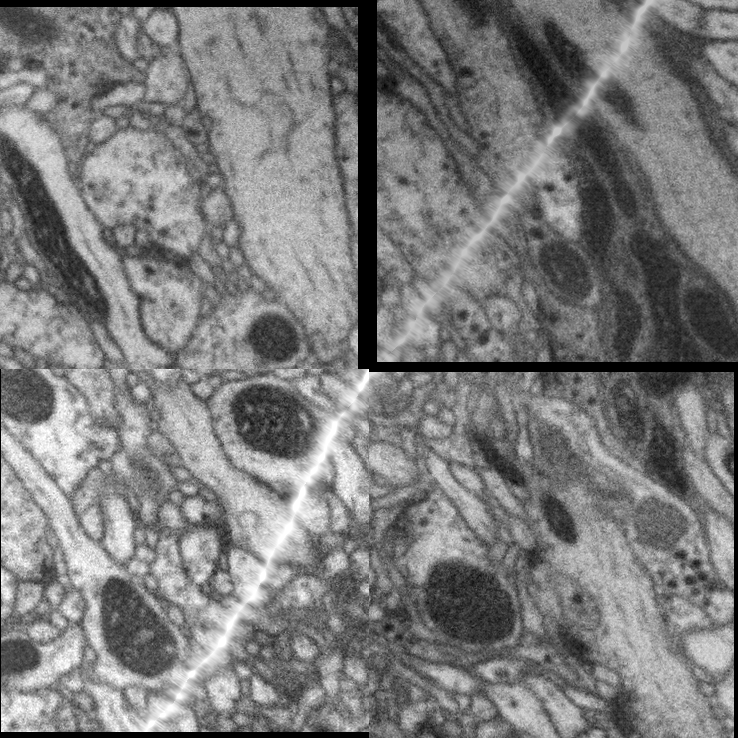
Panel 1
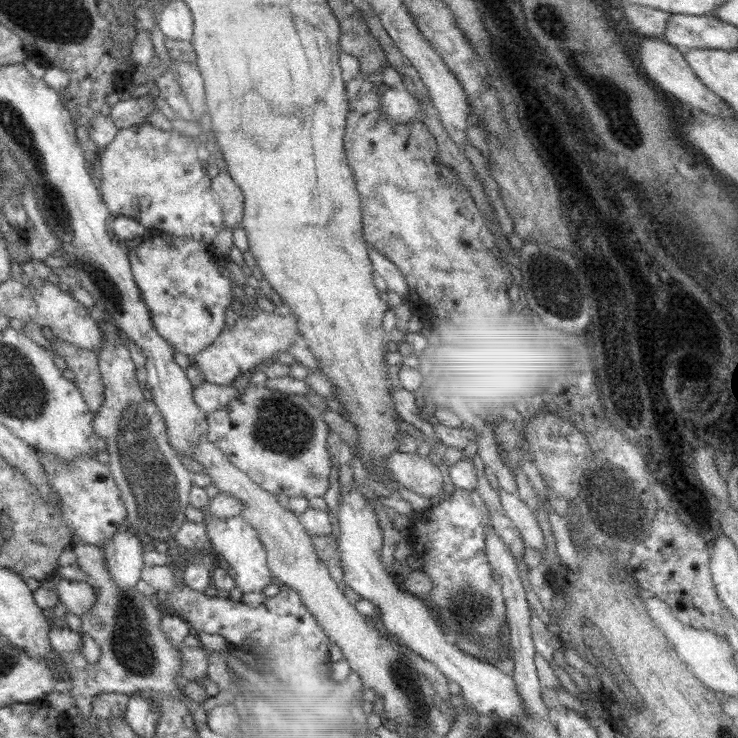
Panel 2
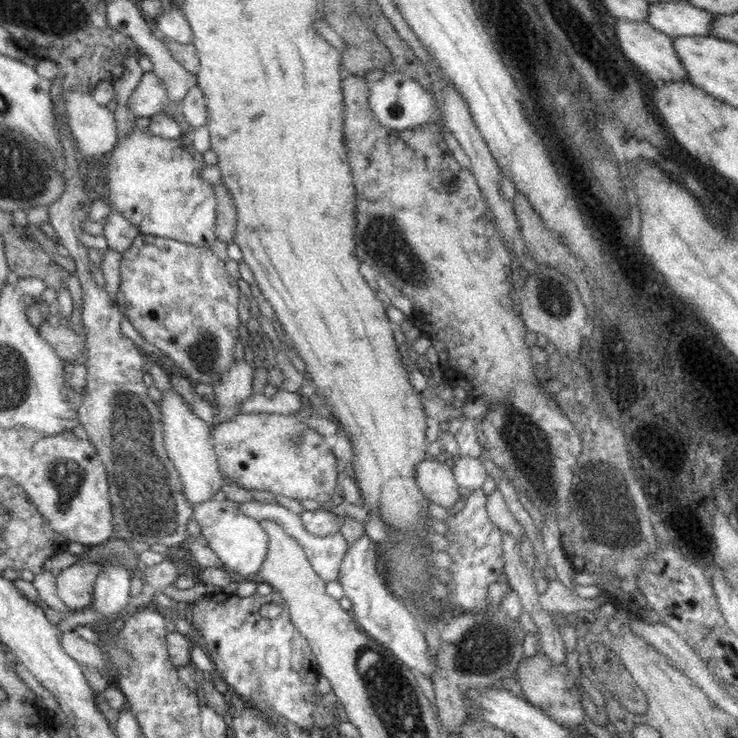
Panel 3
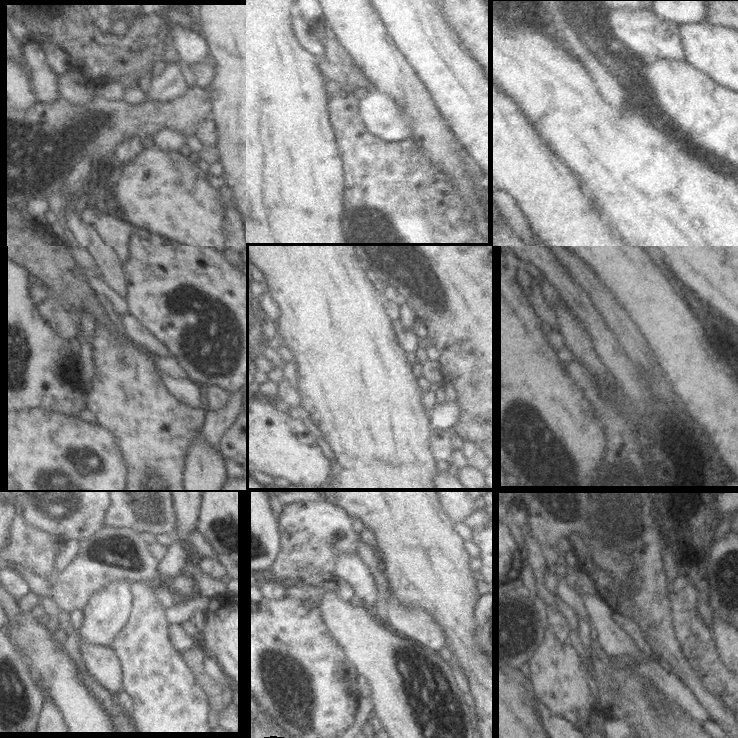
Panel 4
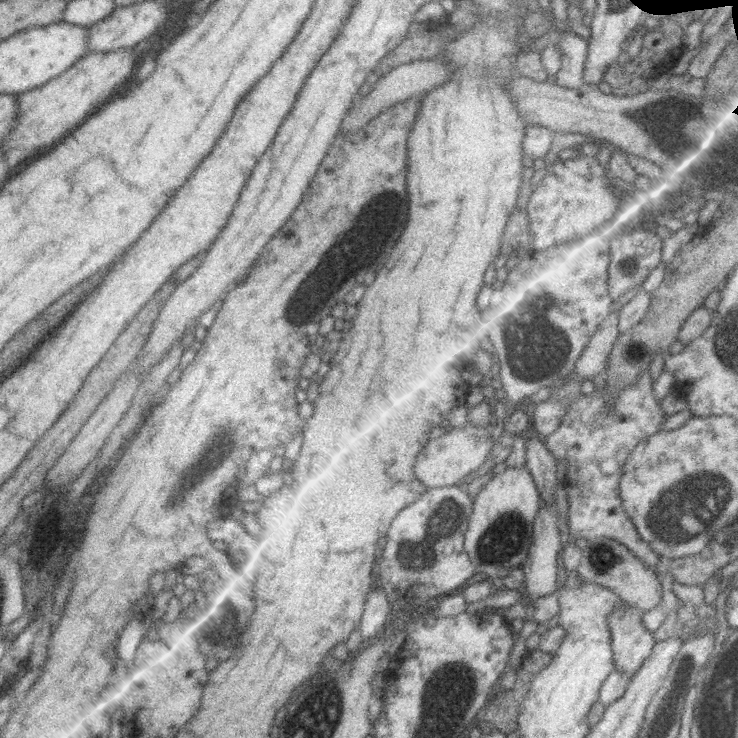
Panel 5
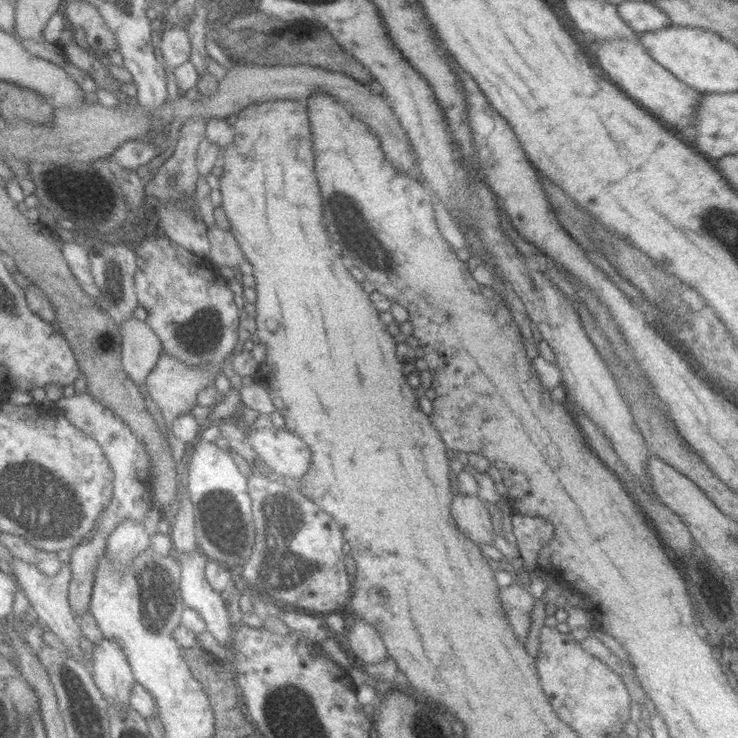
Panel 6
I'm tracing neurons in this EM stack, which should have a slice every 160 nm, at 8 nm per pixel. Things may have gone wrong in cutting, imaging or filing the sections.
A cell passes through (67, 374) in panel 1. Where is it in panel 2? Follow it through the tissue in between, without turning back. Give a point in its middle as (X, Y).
(88, 382)

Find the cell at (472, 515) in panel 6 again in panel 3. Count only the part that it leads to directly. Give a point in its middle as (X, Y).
(435, 479)

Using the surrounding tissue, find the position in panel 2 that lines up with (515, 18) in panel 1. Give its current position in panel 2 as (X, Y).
(511, 21)

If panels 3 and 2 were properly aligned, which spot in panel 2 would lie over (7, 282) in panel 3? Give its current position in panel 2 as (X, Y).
(1, 280)

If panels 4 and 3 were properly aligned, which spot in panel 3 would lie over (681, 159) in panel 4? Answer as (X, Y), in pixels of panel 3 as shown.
(666, 163)

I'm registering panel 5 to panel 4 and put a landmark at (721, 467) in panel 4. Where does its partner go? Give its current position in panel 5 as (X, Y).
(21, 474)

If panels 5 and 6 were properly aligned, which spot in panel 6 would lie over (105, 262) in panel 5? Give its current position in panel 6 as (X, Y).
(625, 254)

